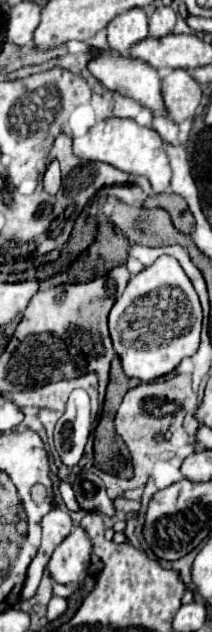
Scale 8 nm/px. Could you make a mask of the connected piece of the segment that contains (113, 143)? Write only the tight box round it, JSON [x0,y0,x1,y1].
[74,117,172,193]

